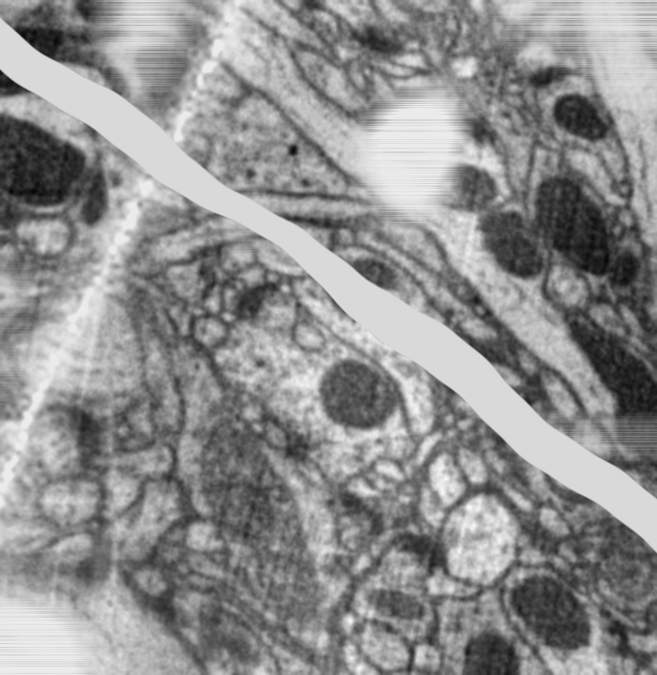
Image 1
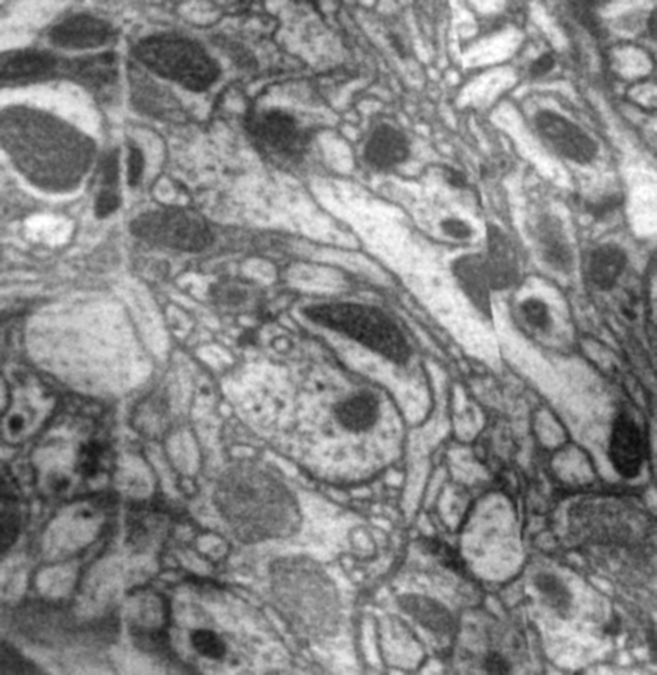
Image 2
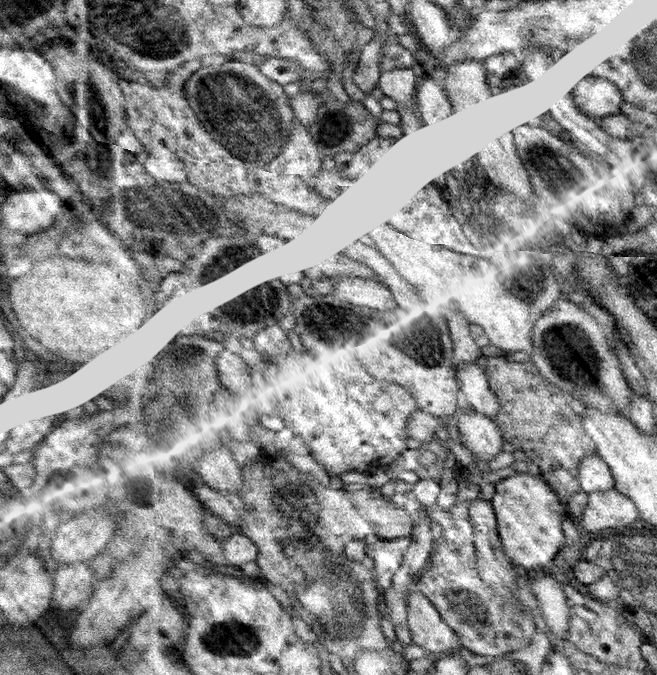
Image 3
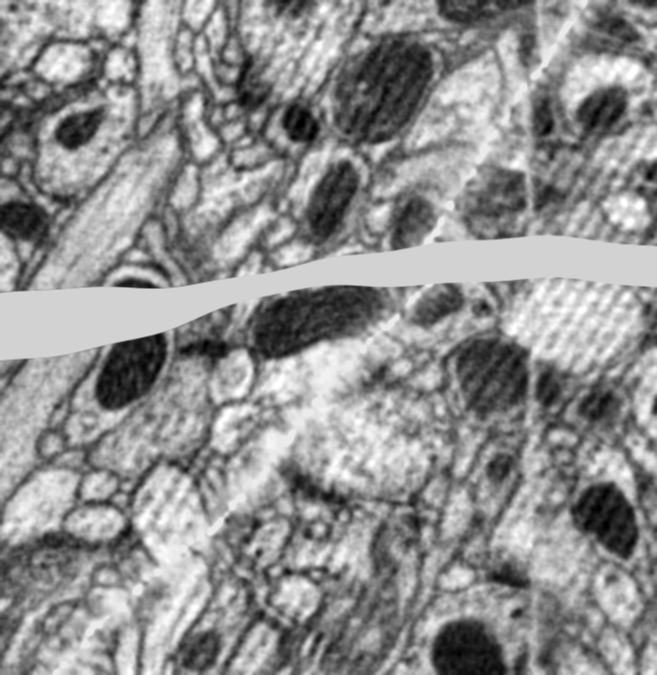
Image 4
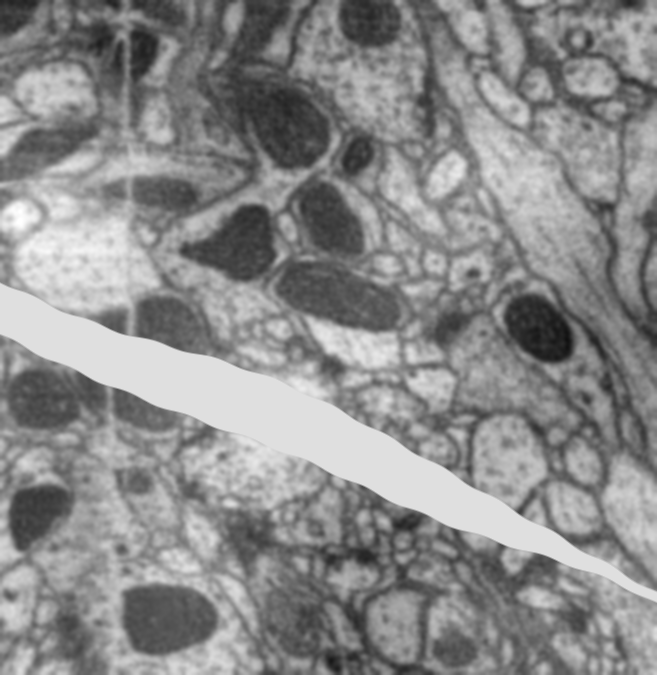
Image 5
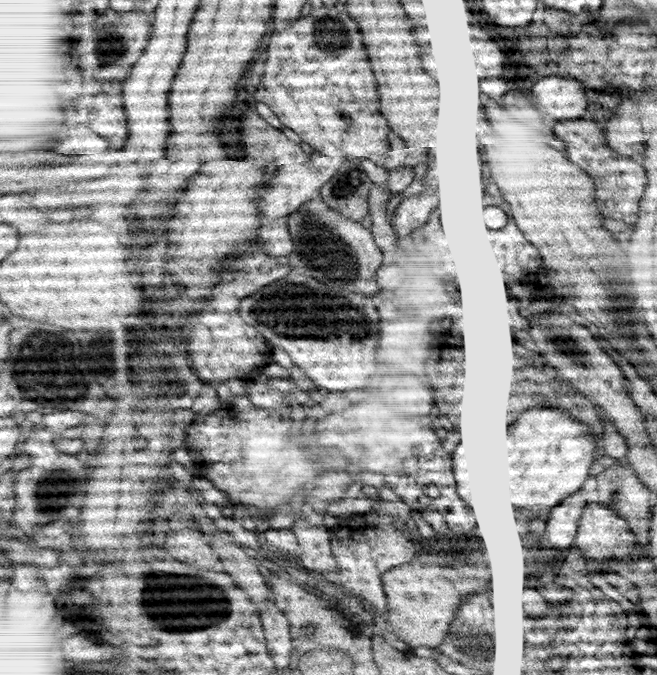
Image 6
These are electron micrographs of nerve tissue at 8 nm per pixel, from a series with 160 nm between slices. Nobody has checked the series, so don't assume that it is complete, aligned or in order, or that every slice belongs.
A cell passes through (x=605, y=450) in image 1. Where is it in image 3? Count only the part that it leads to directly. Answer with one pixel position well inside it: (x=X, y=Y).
(x=609, y=510)

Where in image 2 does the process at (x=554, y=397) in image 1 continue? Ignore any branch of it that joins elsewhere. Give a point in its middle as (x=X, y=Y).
(x=551, y=431)

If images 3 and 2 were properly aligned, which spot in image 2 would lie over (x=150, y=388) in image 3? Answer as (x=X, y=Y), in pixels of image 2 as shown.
(x=138, y=382)

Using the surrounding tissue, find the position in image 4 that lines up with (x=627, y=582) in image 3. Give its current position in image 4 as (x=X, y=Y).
(x=69, y=576)

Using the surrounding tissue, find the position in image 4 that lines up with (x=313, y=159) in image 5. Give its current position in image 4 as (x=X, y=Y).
(x=352, y=138)

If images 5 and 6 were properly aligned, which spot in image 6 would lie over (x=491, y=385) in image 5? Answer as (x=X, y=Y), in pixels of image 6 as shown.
(x=525, y=404)

